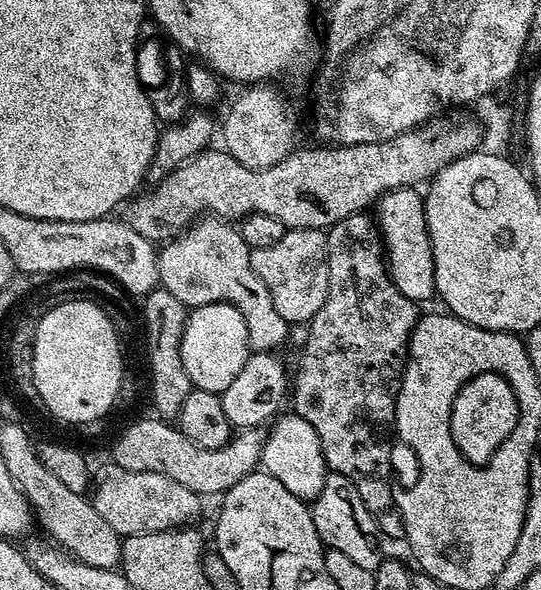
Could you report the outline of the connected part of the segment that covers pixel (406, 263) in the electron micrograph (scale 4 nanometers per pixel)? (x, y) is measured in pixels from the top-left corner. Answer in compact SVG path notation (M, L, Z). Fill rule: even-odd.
M418 188L394 189L392 193L380 197L377 202L377 224L385 246L387 272L391 274L395 289L416 303L424 303L423 301L436 296L433 247L423 203L424 198Z

